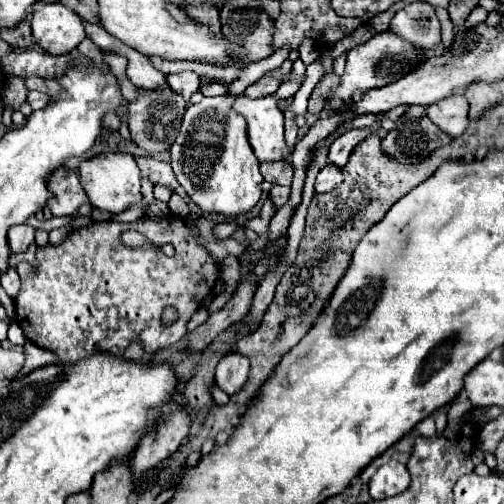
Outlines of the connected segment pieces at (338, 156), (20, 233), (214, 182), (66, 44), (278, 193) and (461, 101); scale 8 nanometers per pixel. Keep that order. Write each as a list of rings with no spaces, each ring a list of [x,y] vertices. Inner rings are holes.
[[[377,117],[377,121],[371,125],[371,127],[363,127],[363,129],[351,129],[351,131],[345,131],[339,139],[335,139],[329,147],[329,161],[343,167],[351,155],[351,151],[369,135],[375,135],[379,133],[381,129],[381,117]]]
[[[15,225],[9,229],[7,239],[9,239],[7,243],[11,245],[11,253],[23,253],[23,251],[27,251],[29,243],[33,243],[35,229],[29,225]]]
[[[203,97],[197,105],[189,105],[181,123],[179,137],[171,145],[171,167],[175,171],[177,181],[185,187],[189,197],[203,209],[203,211],[217,211],[221,215],[237,215],[251,211],[261,197],[261,183],[263,177],[259,173],[259,159],[255,157],[249,141],[247,141],[247,123],[239,113],[231,109],[235,97]]]
[[[41,3],[35,7],[31,29],[35,43],[49,55],[71,53],[85,39],[81,17],[61,3]]]
[[[273,185],[271,191],[269,191],[269,199],[273,203],[273,211],[279,211],[287,199],[289,199],[289,193],[291,193],[291,187],[281,187],[281,185]]]
[[[455,93],[451,97],[445,97],[443,101],[437,101],[435,105],[429,105],[427,117],[439,129],[443,129],[443,133],[455,139],[455,137],[461,137],[463,131],[467,129],[467,111],[469,111],[469,103],[465,95]]]

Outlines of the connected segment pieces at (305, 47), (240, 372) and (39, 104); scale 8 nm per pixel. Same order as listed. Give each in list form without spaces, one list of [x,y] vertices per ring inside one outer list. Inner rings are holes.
[[[306,39],[299,47],[299,58],[303,61],[305,66],[308,66],[315,61],[320,54],[317,53],[314,41]]]
[[[233,351],[227,357],[223,357],[223,361],[219,361],[215,369],[215,383],[227,395],[233,395],[243,387],[243,383],[247,381],[247,375],[249,375],[249,359]]]
[[[31,91],[27,97],[27,103],[33,107],[33,111],[45,109],[45,105],[49,105],[49,101],[51,101],[51,97],[45,93],[39,93],[39,91]]]

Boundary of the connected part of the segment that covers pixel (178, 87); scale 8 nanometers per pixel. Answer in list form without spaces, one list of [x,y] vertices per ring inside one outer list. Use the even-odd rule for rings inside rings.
[[[181,71],[181,73],[171,73],[167,75],[167,83],[171,85],[171,89],[179,95],[183,95],[187,101],[191,99],[191,95],[195,91],[199,91],[199,75],[197,73],[191,73],[191,71]]]

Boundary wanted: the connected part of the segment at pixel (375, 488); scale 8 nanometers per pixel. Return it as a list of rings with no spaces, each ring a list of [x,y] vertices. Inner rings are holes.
[[[399,461],[383,463],[369,481],[369,495],[373,499],[387,499],[403,493],[409,487],[409,471]]]

